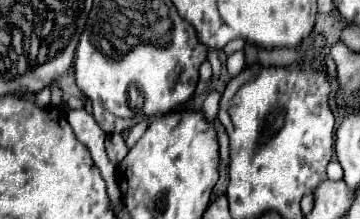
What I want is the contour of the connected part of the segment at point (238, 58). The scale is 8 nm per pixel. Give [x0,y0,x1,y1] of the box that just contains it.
[226,52,244,78]

